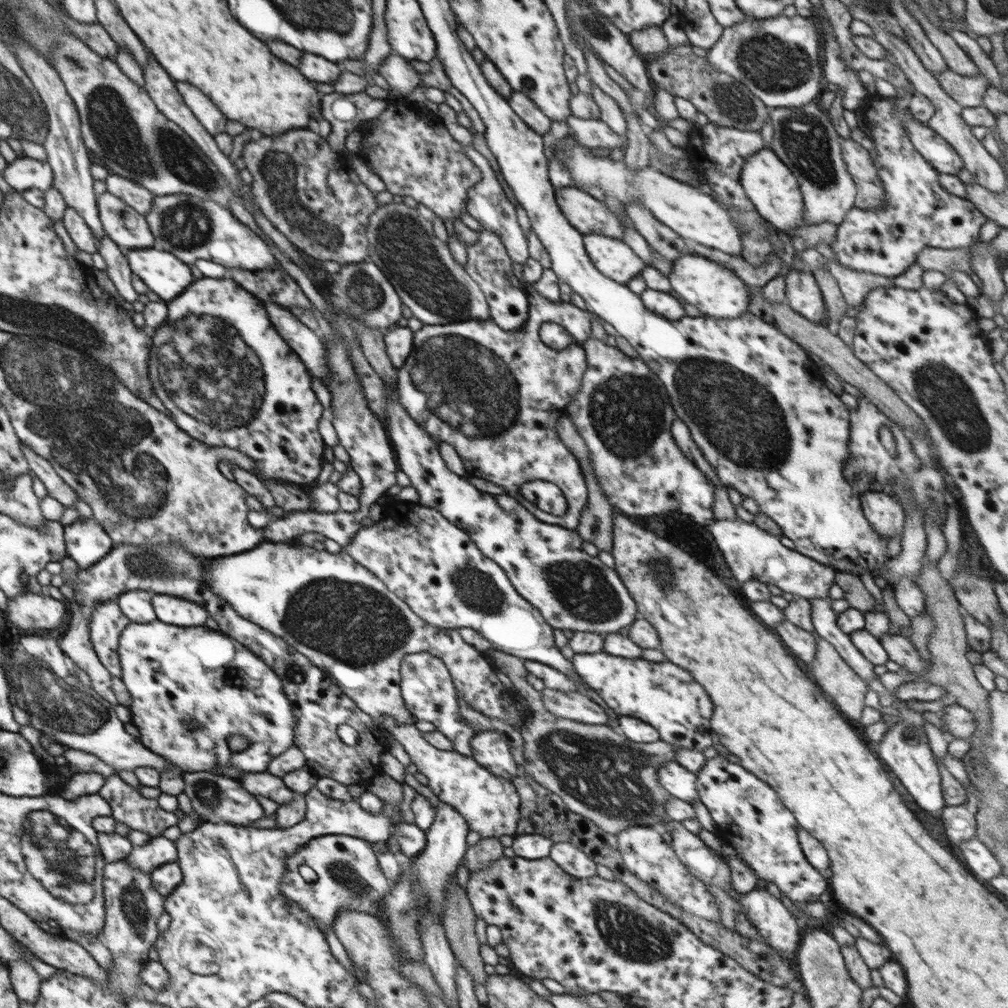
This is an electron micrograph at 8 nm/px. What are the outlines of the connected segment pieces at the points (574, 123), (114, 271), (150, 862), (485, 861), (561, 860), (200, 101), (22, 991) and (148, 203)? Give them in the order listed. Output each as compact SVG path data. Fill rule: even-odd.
M574 116L566 119L569 126L569 135L575 140L589 148L614 150L614 148L626 147L628 144L627 135L618 135L612 131L602 120L576 118Z
M104 235L98 244L97 252L102 255L110 280L115 284L118 294L132 303L138 300L138 293L131 283L131 271L125 250L119 247L108 235Z
M159 835L144 846L134 845L125 860L132 868L151 873L163 864L176 861L177 848L174 841Z
M496 837L481 838L476 844L469 845L464 856L464 864L469 872L485 871L492 863L504 857L504 847Z
M553 843L549 857L574 878L589 879L597 875L597 864L585 852L570 843Z
M176 81L175 86L180 91L184 104L190 108L194 117L210 134L216 135L225 132L228 119L212 104L212 100L206 96L205 92L200 92L198 88L194 88L192 84L185 81Z
M18 959L8 964L9 977L14 987L18 1002L34 1004L38 1000L42 978L28 961Z
M110 174L106 178L105 184L110 194L123 200L128 206L144 216L153 206L155 196L139 183L127 180L122 176Z

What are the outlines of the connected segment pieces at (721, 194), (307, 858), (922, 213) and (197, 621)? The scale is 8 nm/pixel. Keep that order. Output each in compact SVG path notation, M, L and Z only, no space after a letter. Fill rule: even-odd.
M708 122L702 128L693 129L689 136L689 142L685 149L688 151L690 161L694 165L694 172L698 179L716 194L716 200L727 210L728 214L735 220L743 233L743 258L750 264L761 267L769 263L773 252L773 246L769 242L769 236L773 231L764 225L763 218L754 208L751 199L744 193L740 181L742 174L741 166L745 163L746 157L766 148L760 132L743 131L739 128L728 128ZM723 200L723 201L720 201ZM758 248L758 250L756 250Z
M324 835L310 840L301 846L293 855L285 858L284 874L281 878L281 891L290 901L299 904L314 919L314 922L322 928L333 929L335 918L343 910L355 910L366 914L378 914L378 904L391 891L391 884L387 881L383 870L378 864L374 854L372 843L366 842L358 837L348 835ZM306 864L317 874L315 882L307 882L298 872L298 867Z
M870 96L866 102L858 108L862 108L862 115L864 119L870 122L869 127L871 128L871 140L874 142L874 148L869 150L871 159L875 164L876 171L878 172L878 177L882 181L882 187L884 187L885 192L885 205L882 208L879 208L878 211L874 209L861 209L856 206L852 207L845 216L845 219L838 225L838 230L836 233L836 241L834 245L830 247L836 253L838 258L838 263L846 268L851 268L852 270L857 270L860 272L869 272L872 274L880 274L880 276L887 276L891 279L896 276L900 276L906 272L906 269L909 266L912 266L917 260L917 256L922 252L923 248L930 246L932 248L943 248L943 249L955 249L955 248L966 248L973 246L973 243L976 240L979 240L979 232L982 225L987 221L987 216L982 214L981 210L978 210L978 207L975 204L972 204L967 198L960 198L955 194L946 192L944 188L938 182L938 172L933 168L933 166L916 150L916 147L912 144L912 141L909 139L909 134L905 129L904 124L902 124L900 118L894 114L894 102L890 98L880 99L876 96Z
M155 595L152 606L158 620L179 627L204 626L209 617L202 606L176 596Z

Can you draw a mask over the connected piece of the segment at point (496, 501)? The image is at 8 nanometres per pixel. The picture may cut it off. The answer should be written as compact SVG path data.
M384 382L387 388L387 418L384 418L384 426L389 440L398 458L400 471L409 476L411 486L416 488L419 494L419 503L425 507L438 510L446 520L452 522L456 528L464 530L470 540L476 542L478 550L494 560L499 568L504 570L514 586L514 590L529 604L536 607L544 620L553 628L560 630L572 630L575 632L596 632L607 635L618 633L620 628L630 626L634 620L640 618L636 603L628 593L626 586L619 578L614 568L603 564L597 557L592 557L581 550L583 539L576 531L554 525L545 524L528 512L517 500L510 496L489 495L472 485L467 477L460 476L450 471L438 451L439 443L434 442L432 437L404 410L399 403L397 387L394 382Z

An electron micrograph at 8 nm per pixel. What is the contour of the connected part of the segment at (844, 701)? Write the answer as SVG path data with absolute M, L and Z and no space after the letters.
M816 631L813 632L816 639L816 656L814 662L810 665L812 668L812 678L816 678L816 684L822 688L826 696L831 702L834 702L838 706L844 717L853 722L858 722L862 710L866 706L864 696L869 690L867 683L862 680L850 666L846 664L844 659L840 657L840 654L835 648L827 641L824 640Z

